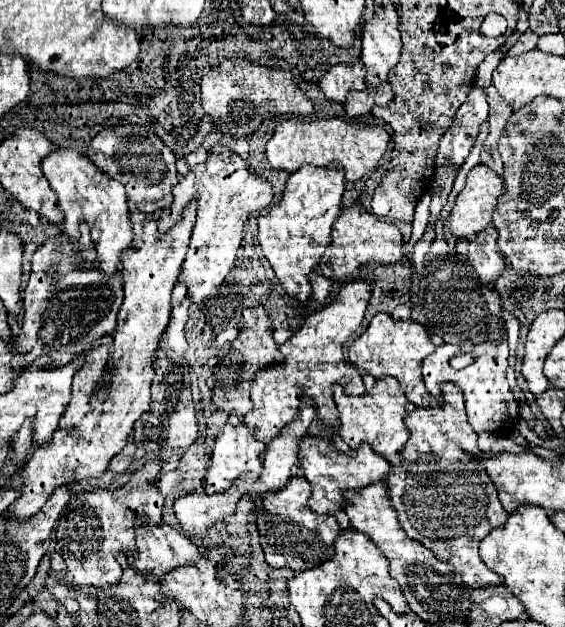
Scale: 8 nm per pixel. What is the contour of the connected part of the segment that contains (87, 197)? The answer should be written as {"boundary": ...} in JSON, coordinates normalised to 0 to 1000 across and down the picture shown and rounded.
{"boundary":[[[96,239],[74,258],[74,274],[88,290],[88,300],[103,313],[103,329],[113,338],[113,370],[124,383],[142,380],[142,354],[152,354],[163,373],[163,386],[170,392],[170,424],[198,440],[212,427],[212,402],[223,399],[237,380],[230,338],[223,329],[219,297],[191,281],[184,281],[149,246],[135,239]]]}

